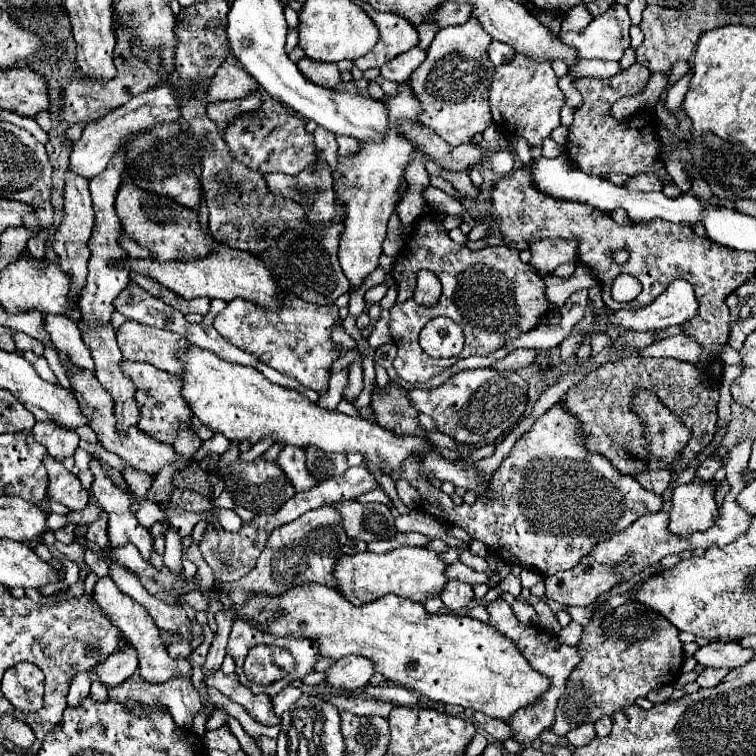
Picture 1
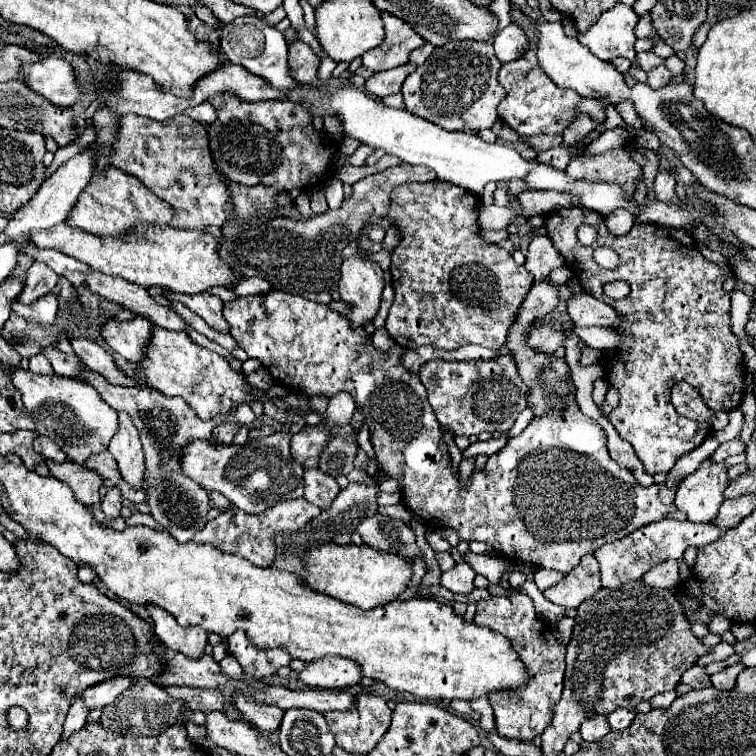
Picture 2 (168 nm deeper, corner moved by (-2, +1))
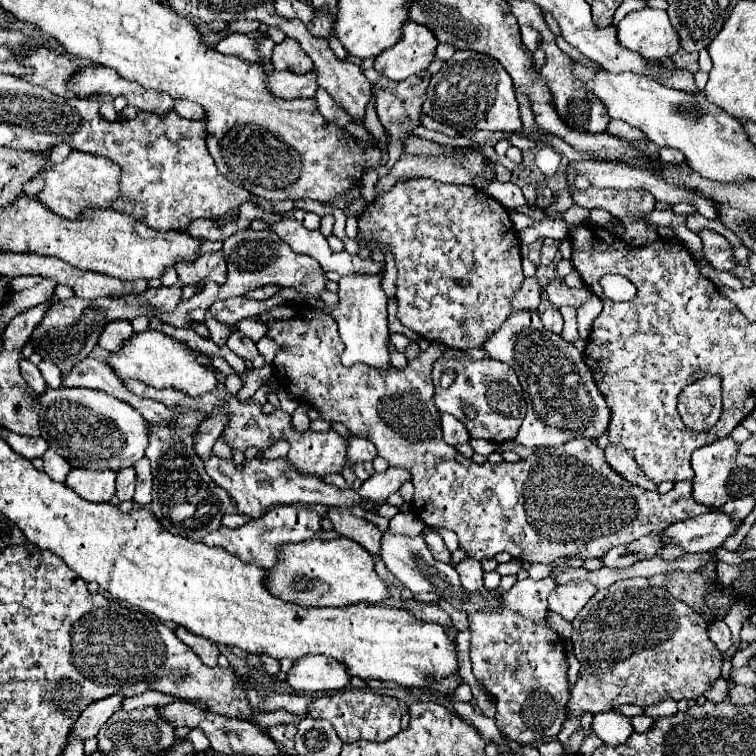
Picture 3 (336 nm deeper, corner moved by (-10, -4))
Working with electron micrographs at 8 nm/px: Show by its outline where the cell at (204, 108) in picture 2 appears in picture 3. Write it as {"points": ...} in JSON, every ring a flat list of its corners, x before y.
{"points":[[180,99,180,101,176,101,176,107,174,109,178,111,178,115,182,115,186,119,204,119,206,117,204,109,198,103,192,103,192,101]]}

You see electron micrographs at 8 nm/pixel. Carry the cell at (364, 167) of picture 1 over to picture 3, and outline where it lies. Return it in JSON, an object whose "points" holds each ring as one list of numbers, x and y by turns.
{"points":[[350,275,340,279,340,289,338,289,338,303,332,307,326,307,320,303,320,299,308,301,312,307,328,313,340,327,340,337,346,345,342,353,342,363,352,365,352,363,366,363,374,369,386,371,390,369,390,333,388,333,388,321,386,321,386,295,382,291,378,275]]}

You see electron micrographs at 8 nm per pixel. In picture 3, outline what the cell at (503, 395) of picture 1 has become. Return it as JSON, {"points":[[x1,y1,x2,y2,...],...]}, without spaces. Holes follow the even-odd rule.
{"points":[[484,357,484,359,438,359,432,369,434,381,434,403,438,411,454,415,458,421,464,423,472,439,488,439,494,443,512,441,522,425,526,405,522,397,522,387,514,369,502,361],[444,369,456,369,456,381,448,387,440,387,440,375],[464,403,470,403,476,409,476,417,468,419,464,415]]}

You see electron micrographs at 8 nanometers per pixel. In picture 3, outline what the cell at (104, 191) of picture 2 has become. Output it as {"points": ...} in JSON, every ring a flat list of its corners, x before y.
{"points":[[70,151,70,155,60,165,52,165,50,161,46,161,42,175,44,175,44,187,36,193,36,199,66,219,76,219,86,207,108,209,112,199,120,197,118,189,120,171,106,157,86,155,82,151,80,153]]}

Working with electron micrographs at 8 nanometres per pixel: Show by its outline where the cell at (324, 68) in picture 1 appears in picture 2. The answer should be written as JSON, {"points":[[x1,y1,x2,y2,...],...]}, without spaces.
{"points":[[302,40,290,44,288,52,290,62,290,74,300,84,312,84,318,80,318,68,320,68,320,56]]}

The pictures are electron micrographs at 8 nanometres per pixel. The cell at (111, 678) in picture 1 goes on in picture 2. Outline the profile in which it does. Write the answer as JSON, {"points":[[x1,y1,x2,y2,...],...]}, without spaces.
{"points":[[130,676,112,678,110,682,98,682,98,686,90,686,82,696,86,700,86,706,92,708,104,708,116,700,118,694,122,694,132,684]]}

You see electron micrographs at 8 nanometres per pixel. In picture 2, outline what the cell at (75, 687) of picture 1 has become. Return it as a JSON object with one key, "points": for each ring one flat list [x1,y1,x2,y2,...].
{"points":[[78,698,70,710,68,710,68,718,64,722,64,734,62,738,70,736,74,730,80,730,84,724,86,724,86,718,88,718,88,710,86,710,86,704,82,702,82,698]]}

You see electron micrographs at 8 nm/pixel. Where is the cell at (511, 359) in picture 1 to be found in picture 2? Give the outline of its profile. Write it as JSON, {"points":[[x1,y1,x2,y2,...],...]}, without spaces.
{"points":[[536,324,530,330,530,338,528,338,528,346,544,352,544,354,552,354,556,348,560,348,564,344,564,334,560,330,554,330,550,324]]}

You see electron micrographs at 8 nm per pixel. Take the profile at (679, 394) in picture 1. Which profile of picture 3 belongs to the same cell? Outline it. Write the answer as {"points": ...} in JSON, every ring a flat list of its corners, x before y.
{"points":[[706,375,682,389,678,395,678,415,684,425,694,431,708,431,720,419,722,379]]}

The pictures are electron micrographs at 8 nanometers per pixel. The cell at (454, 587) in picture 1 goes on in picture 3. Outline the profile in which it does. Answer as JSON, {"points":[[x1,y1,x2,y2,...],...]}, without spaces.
{"points":[[466,557,462,559,458,565,456,565,456,571,460,573,460,579,462,579,462,587,466,591,476,591,476,589,482,589,484,583,482,583,482,567,478,561]]}

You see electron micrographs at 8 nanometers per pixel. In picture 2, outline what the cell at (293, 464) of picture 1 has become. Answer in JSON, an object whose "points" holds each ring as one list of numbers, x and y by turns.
{"points":[[306,468,304,470,304,498,312,504,318,504,322,510,330,506,330,502,340,492,336,480,324,474,320,468]]}

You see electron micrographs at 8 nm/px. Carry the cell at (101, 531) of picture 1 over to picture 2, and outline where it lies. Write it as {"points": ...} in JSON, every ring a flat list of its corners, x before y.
{"points":[[114,486,112,490,108,490,102,498,102,512,106,518,118,518,120,516,120,508,122,508,122,494,120,490]]}

